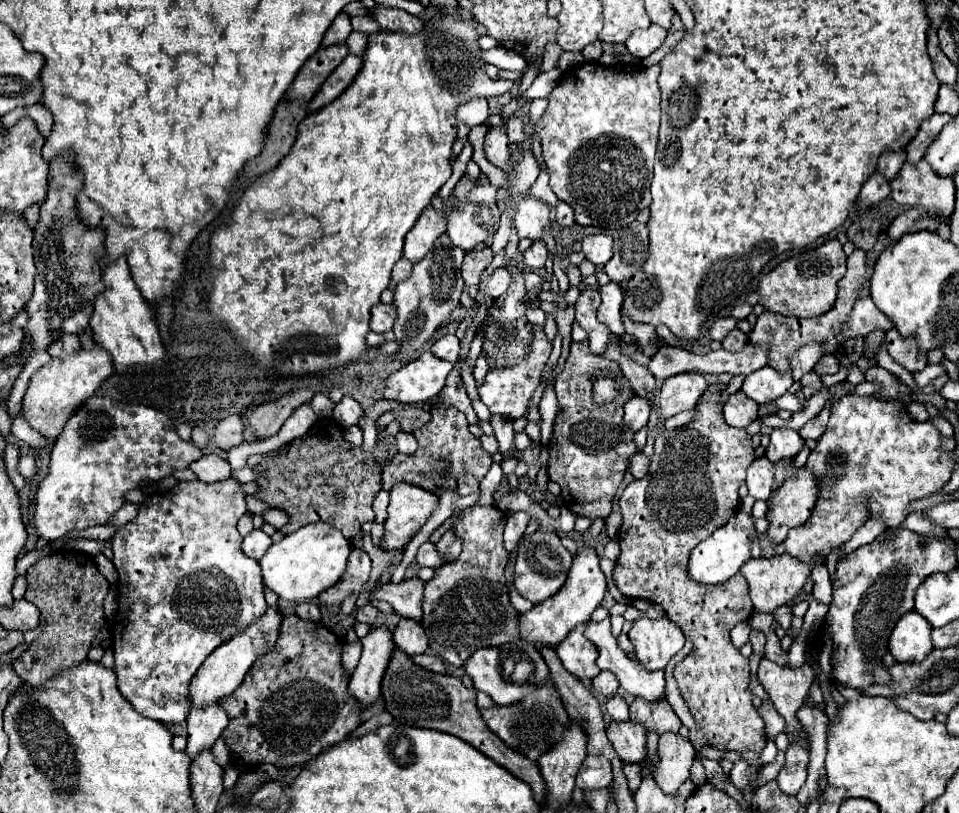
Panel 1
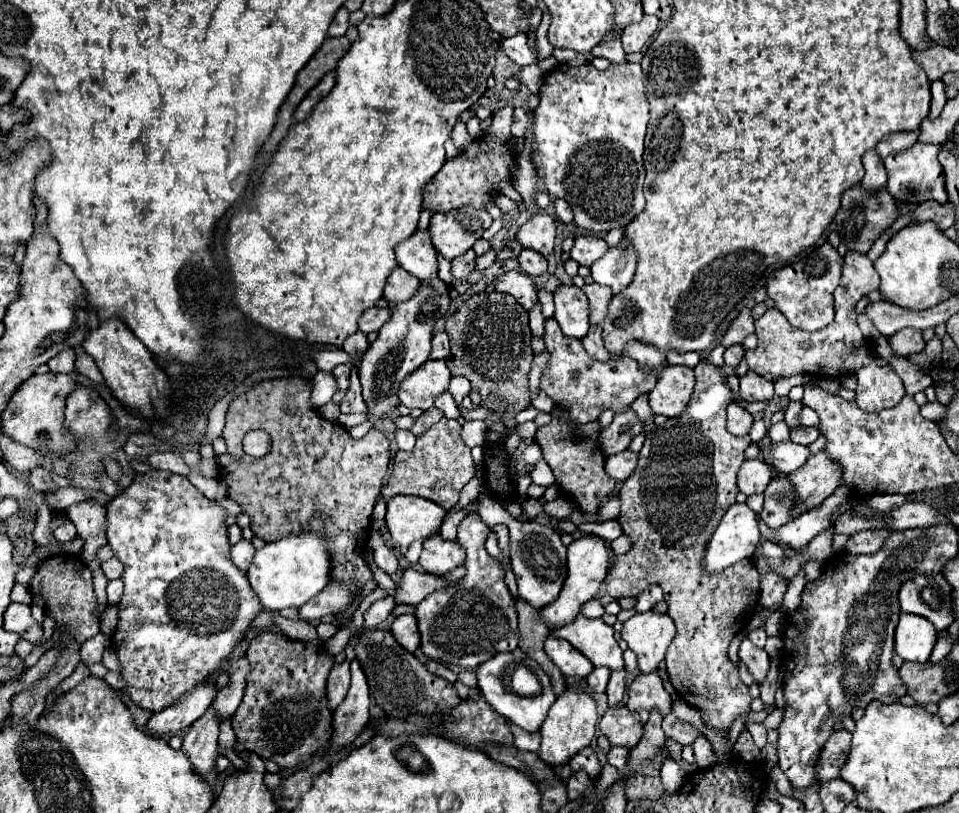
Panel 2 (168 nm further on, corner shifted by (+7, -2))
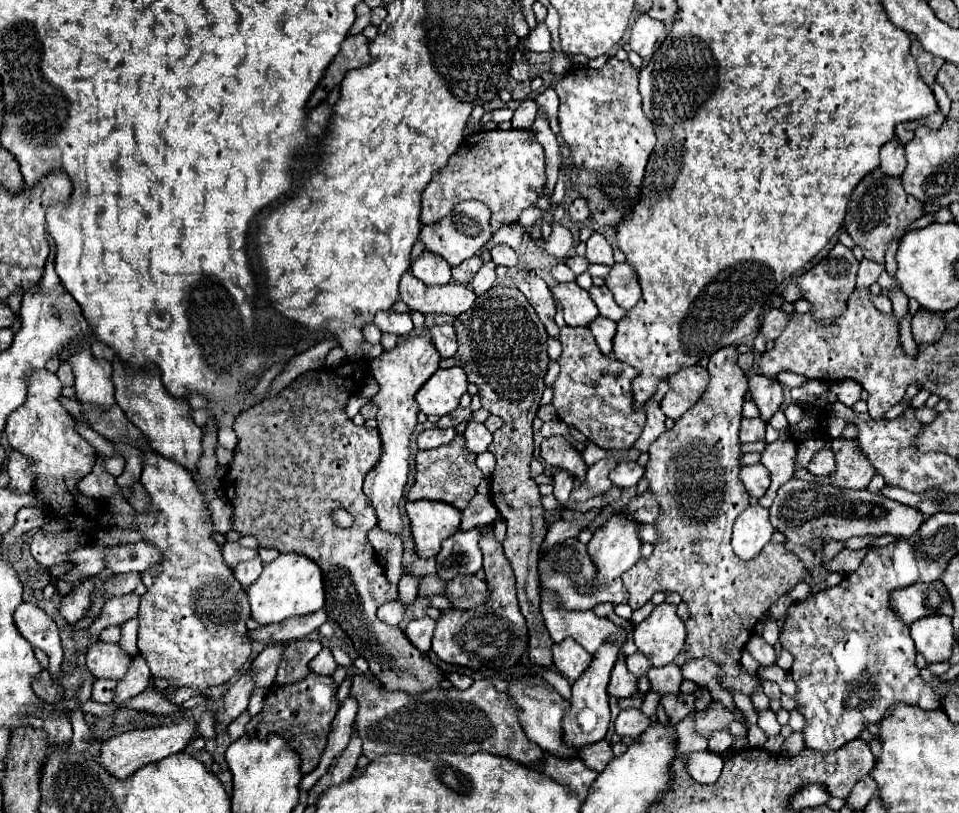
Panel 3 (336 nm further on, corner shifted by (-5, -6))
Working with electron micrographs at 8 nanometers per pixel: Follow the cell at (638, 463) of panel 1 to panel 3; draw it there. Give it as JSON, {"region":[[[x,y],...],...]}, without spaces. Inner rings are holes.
{"region":[[[622,462],[622,466],[616,466],[610,472],[610,482],[618,488],[628,488],[638,484],[642,476],[644,476],[644,468],[638,466],[638,462]]]}

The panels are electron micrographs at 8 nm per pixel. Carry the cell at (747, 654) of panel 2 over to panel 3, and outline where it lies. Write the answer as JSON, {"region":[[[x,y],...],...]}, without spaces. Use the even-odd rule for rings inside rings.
{"region":[[[758,634],[750,636],[750,640],[746,642],[746,650],[760,662],[762,667],[772,666],[776,662],[774,648],[762,636],[758,636]]]}

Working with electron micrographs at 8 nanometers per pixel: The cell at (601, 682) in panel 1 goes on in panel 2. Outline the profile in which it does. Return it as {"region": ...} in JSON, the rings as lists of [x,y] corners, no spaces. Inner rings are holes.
{"region":[[[594,668],[586,678],[590,689],[596,693],[605,693],[608,685],[608,678],[610,678],[610,670],[602,668]]]}

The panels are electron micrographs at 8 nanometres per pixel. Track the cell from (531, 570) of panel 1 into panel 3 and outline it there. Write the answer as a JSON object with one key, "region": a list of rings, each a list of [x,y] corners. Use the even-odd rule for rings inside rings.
{"region":[[[570,538],[566,542],[542,552],[542,556],[540,556],[540,580],[542,580],[542,588],[550,588],[550,590],[560,594],[562,606],[566,610],[590,610],[600,602],[622,604],[628,600],[620,578],[616,578],[610,584],[598,582],[596,566],[586,552],[586,544],[582,544],[578,538]]]}

